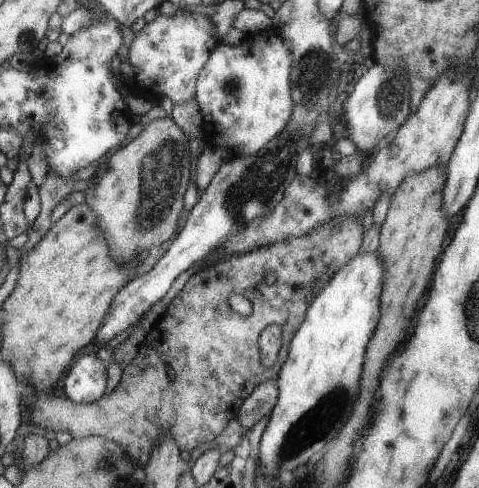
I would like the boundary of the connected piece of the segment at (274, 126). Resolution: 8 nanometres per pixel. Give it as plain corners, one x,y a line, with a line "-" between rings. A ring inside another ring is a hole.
272,26
260,34
245,36
238,46
219,41
207,65
196,81
196,102
203,116
203,140
208,146
224,148
232,152
232,158
248,158
275,140
291,120
295,102
292,100
292,54
284,44
284,39
276,34

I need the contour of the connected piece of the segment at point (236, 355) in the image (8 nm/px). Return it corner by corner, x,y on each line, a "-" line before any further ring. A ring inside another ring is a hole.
335,216
330,222
324,222
324,224
316,226
314,230
310,230
310,232
304,234
304,236
288,238
288,240
284,240
284,242
274,242
274,244
260,246
260,248
256,248
254,252
248,252
248,254
244,254
244,256
232,256
230,260
224,260
224,262
218,262
218,264
214,262
210,265
208,270
200,269
189,278
185,286
170,301
170,304
166,307
166,310
164,310
164,314
161,314
161,317
152,325
150,332
146,334
144,342
138,346
138,352
136,353
134,360
131,360
130,364
127,364
123,368
121,379
110,394
104,395
102,398
99,398
98,401
88,404
76,404
76,402
72,402
72,400
67,397
60,397
60,393
54,393
50,396
45,395
44,393
37,393
36,400
32,402
32,408
30,408
30,422
32,422
34,426
41,428
44,432
55,432
56,434
58,432
66,432
69,433
72,438
78,438
78,440
80,440
80,438
90,438
90,436
101,436
102,438
106,438
106,440
112,440
114,444
120,444
122,450
132,458
132,462
136,462
137,468
142,470
145,470
146,464
148,464
150,456
152,456
152,450
154,450
153,446
156,446
164,436
172,436
172,440
175,440
178,443
178,450
181,451
192,451
201,444
212,442
216,436
219,436
223,432
228,422
237,419
242,403
250,394
252,394
252,391
256,386
261,382
266,382
268,379
277,378
279,376
279,370
282,368
289,353
290,342
292,342
292,338
295,337
299,326
303,324
304,317
307,316
308,306
311,305
312,300
316,298
318,292
330,282
330,278
336,274
336,270
340,270
346,262
350,262
350,258
352,258
354,254
358,254
359,251
362,250
364,238
362,234
364,234
364,226
362,226
360,216
356,216
356,218
-
268,272
276,274
276,280
272,285
266,283
266,275
-
232,294
244,296
244,298
250,300
250,304
252,304
252,311
250,314
238,314
238,312
234,312
234,310
230,308
228,300
230,300
-
270,324
276,324
276,326
282,328
283,345
280,348
280,352
274,364
272,364
270,368
264,368
260,362
258,337
262,330
264,330
266,326
270,326

